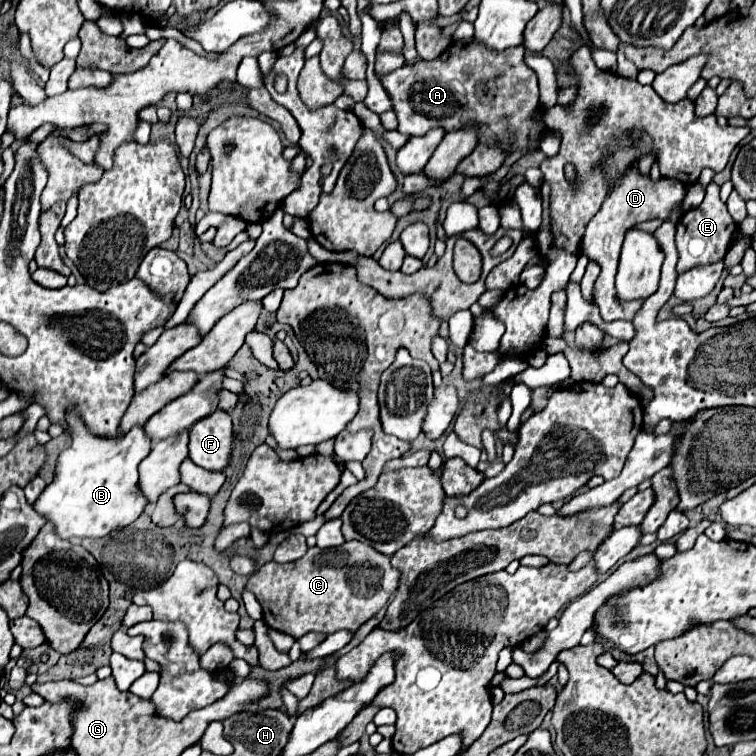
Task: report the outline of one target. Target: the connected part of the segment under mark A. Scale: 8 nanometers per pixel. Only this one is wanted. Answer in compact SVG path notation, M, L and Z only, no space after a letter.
M476 39L452 41L450 47L432 61L420 59L376 77L392 99L398 131L404 135L424 135L434 127L454 131L468 125L478 131L480 143L498 145L502 141L502 147L510 151L524 149L546 135L544 125L534 119L540 107L538 79L524 63L522 45L496 53L482 47Z

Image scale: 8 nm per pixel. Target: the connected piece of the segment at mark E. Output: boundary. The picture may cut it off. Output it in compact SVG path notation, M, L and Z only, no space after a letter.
M710 183L706 187L706 197L700 203L700 207L696 207L680 217L680 221L676 225L676 249L678 249L676 271L678 273L688 271L696 265L710 265L710 263L724 259L724 255L728 251L728 243L738 227L732 221L728 209L726 209L726 203L720 201L718 193L720 193L720 187L716 183Z

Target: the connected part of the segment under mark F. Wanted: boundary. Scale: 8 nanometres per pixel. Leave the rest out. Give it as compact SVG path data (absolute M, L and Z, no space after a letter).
M218 409L210 417L200 419L190 431L190 459L208 471L224 471L234 445L230 415Z

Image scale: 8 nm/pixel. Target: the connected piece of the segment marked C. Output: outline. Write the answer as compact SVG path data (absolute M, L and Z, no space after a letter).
M290 535L278 545L274 561L262 565L246 583L246 589L252 591L262 605L262 619L270 629L292 635L294 639L300 639L310 631L330 635L348 629L356 633L398 589L400 571L390 565L390 557L374 551L366 543L350 541L332 549L306 549L304 535Z

